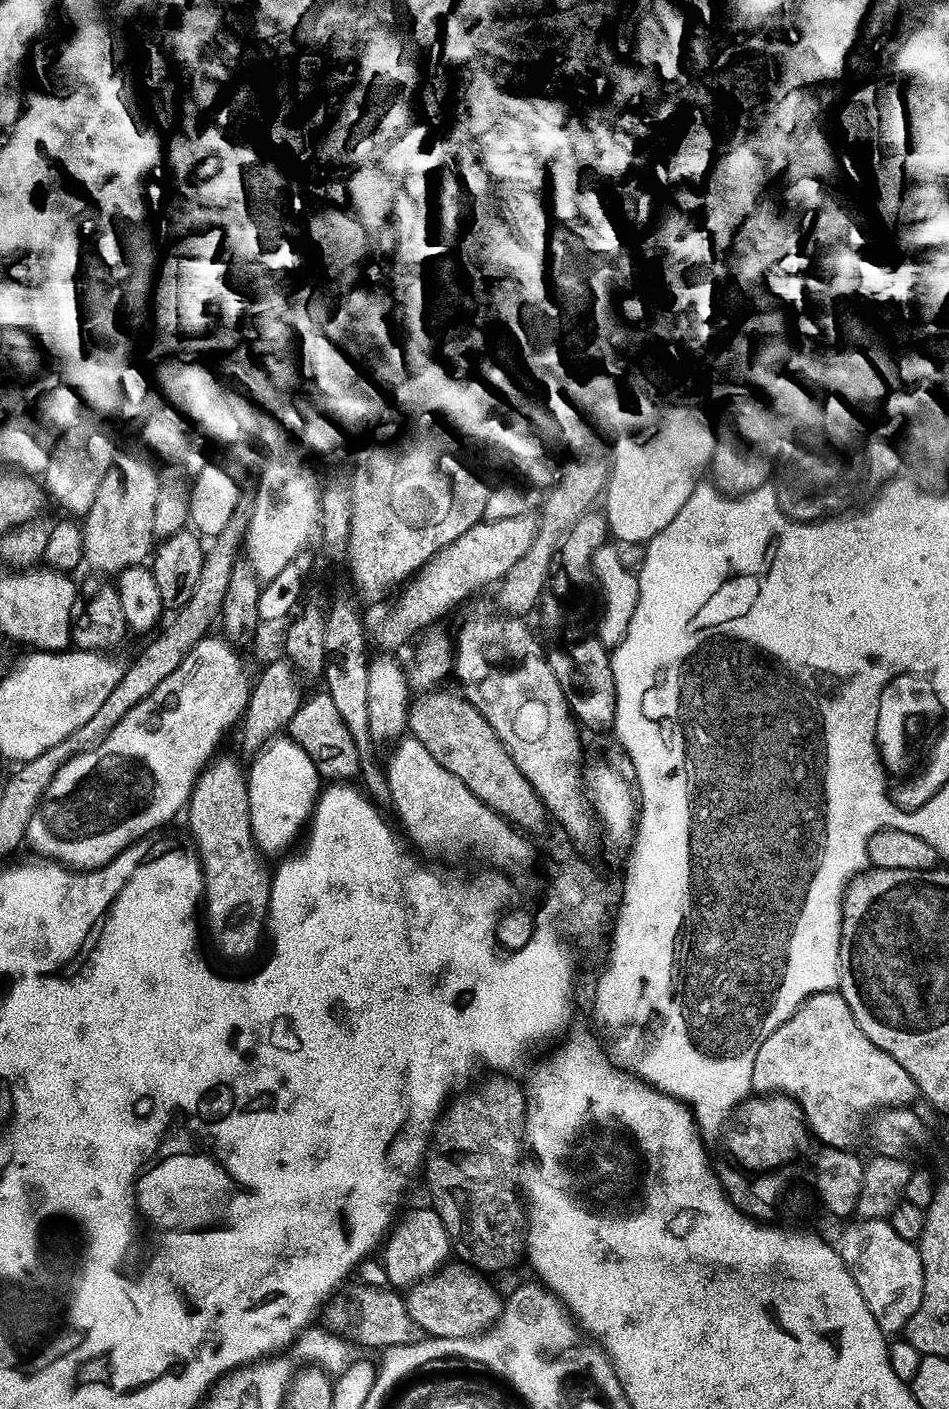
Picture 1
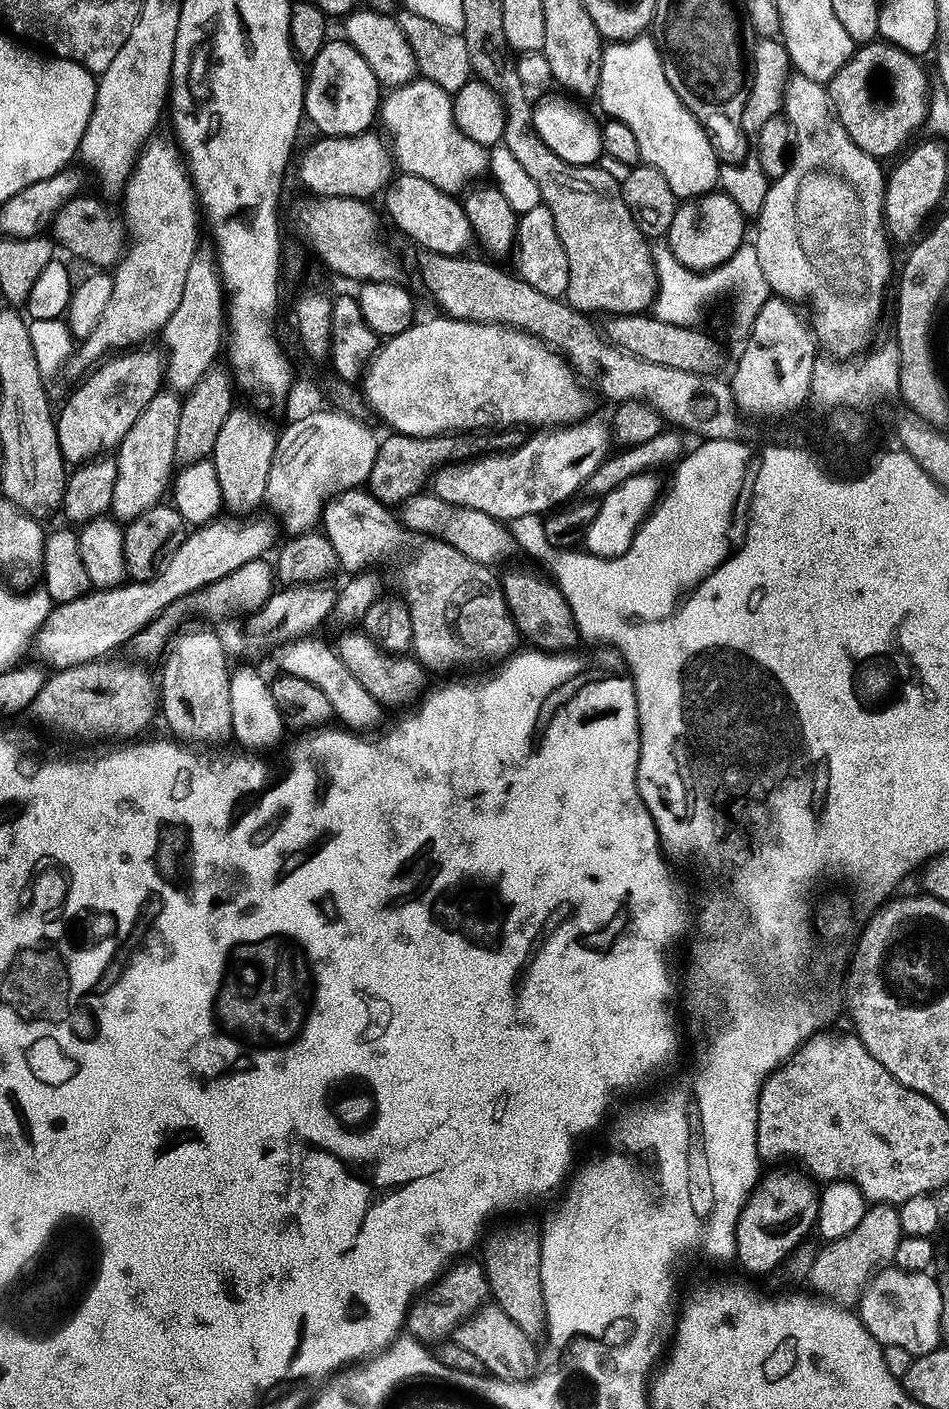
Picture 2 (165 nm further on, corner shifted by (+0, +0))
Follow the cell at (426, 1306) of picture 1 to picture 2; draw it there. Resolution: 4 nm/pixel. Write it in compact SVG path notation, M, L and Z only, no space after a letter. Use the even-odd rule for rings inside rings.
M495 1304L483 1306L475 1317L465 1320L452 1335L456 1344L463 1346L482 1362L485 1371L502 1380L525 1382L535 1377L538 1365L538 1348Z

